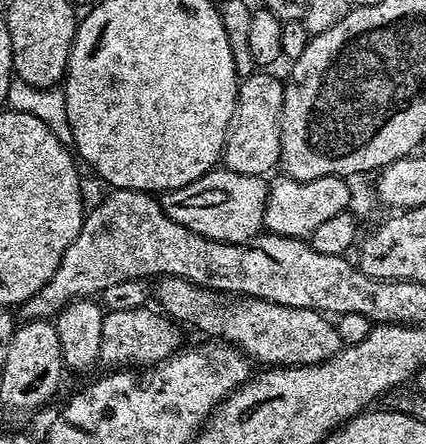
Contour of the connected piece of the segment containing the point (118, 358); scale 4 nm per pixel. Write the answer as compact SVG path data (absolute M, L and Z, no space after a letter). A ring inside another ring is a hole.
M149 306L118 312L106 311L103 318L100 363L113 364L109 366L117 370L125 370L130 366L137 370L144 370L161 363L162 360L178 351L182 347L181 332L177 329L180 327L172 319L162 315L160 311L157 312L152 312ZM129 364L134 364L134 366Z

